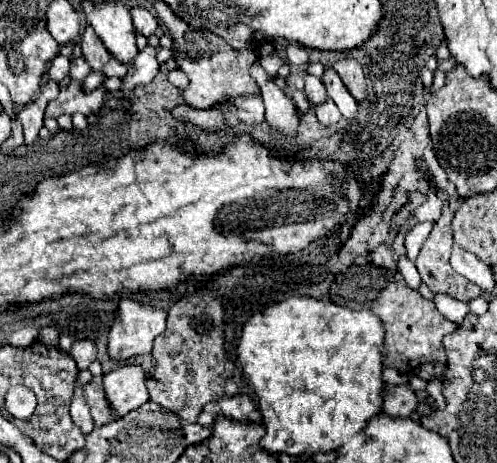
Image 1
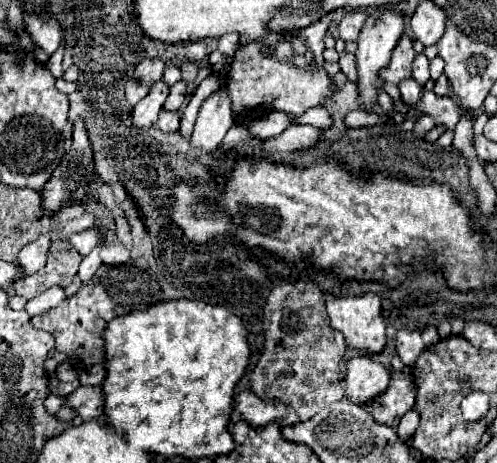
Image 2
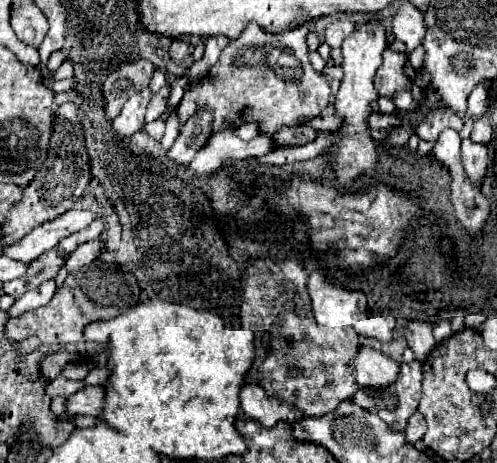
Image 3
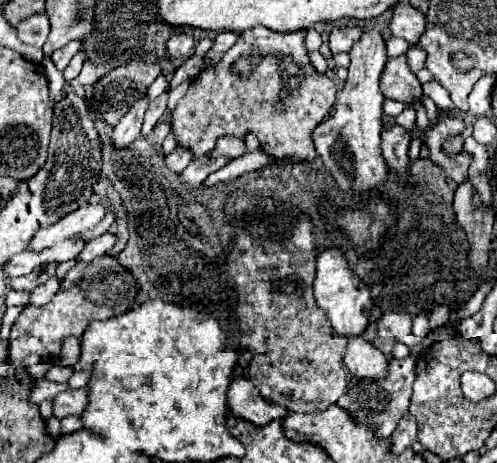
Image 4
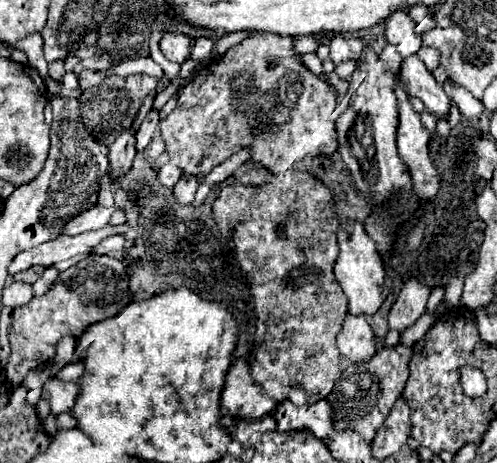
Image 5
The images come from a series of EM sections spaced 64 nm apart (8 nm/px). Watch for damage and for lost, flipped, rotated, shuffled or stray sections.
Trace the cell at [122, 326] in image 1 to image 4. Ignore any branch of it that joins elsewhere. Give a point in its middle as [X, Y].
[348, 302]

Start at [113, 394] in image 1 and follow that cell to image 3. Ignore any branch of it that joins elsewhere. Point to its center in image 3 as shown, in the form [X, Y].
[373, 368]

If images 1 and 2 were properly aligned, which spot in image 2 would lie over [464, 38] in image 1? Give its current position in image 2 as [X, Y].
[32, 38]

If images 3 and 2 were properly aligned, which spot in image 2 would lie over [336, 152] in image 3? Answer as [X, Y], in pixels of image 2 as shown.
[349, 151]

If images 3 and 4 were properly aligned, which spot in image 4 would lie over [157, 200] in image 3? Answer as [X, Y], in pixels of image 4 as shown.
[162, 199]

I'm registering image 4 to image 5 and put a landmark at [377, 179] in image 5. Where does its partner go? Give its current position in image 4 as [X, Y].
[358, 190]

